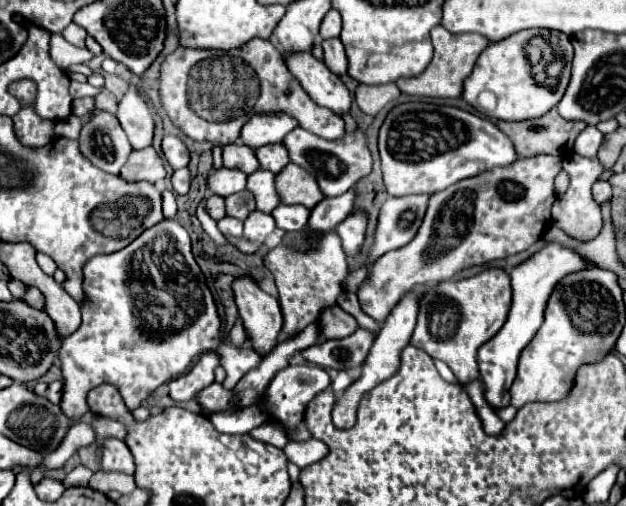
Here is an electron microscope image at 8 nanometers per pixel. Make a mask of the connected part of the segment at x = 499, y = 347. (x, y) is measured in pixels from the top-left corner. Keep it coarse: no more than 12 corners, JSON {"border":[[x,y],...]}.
{"border":[[548,242],[510,272],[500,332],[478,350],[484,398],[510,404],[518,356],[554,286],[590,264]]}

